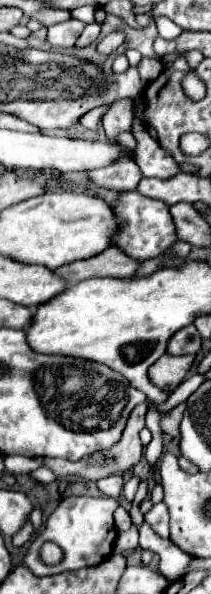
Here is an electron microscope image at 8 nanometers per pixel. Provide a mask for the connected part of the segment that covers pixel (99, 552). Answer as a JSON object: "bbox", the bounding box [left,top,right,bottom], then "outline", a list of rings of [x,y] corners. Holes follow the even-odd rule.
{"bbox":[27,496,118,576],"outline":[[[68,496],[60,500],[58,508],[50,514],[46,530],[40,530],[34,542],[30,544],[27,553],[27,567],[35,576],[52,576],[60,574],[66,570],[80,570],[86,566],[98,566],[102,560],[106,560],[112,554],[114,538],[116,538],[116,528],[114,528],[114,510],[118,508],[118,502],[114,498],[98,496]],[[44,542],[54,542],[64,550],[64,560],[54,566],[46,566],[40,562],[40,546]]]}

